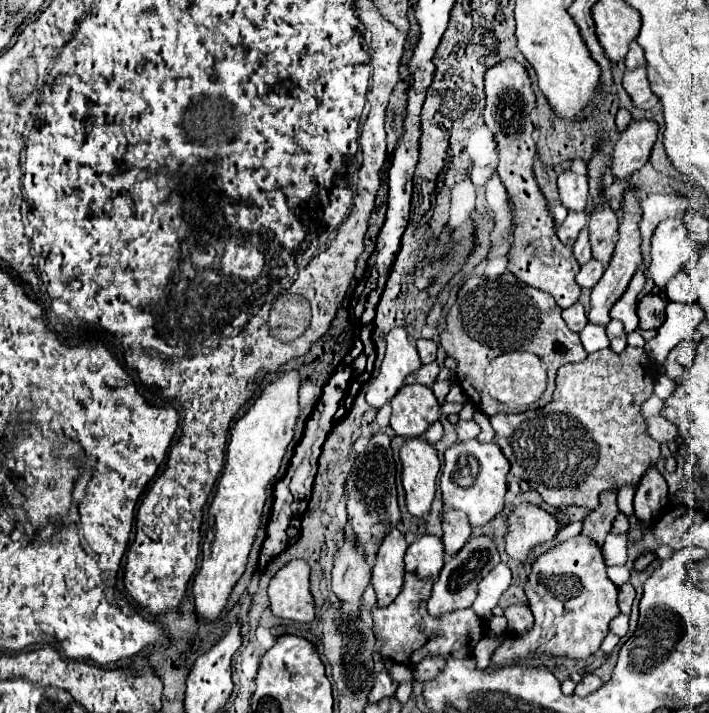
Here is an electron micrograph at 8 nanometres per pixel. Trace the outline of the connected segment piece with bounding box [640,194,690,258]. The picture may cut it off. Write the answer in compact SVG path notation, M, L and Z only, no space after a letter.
M648 194L640 200L640 206L642 206L642 220L640 220L642 254L644 258L648 258L648 248L650 248L650 238L654 228L664 218L684 214L684 210L690 206L690 200L682 194Z

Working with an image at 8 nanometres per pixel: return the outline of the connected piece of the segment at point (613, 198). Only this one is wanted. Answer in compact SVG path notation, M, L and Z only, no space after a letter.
M626 180L626 182L614 182L612 186L604 186L604 192L602 192L602 196L604 196L604 200L608 200L608 204L610 204L610 208L616 212L618 208L620 208L620 202L622 202L622 194L624 194L624 190L630 186L630 182Z

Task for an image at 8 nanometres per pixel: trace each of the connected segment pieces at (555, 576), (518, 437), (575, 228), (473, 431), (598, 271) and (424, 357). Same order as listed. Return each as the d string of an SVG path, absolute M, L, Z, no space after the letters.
M576 536L564 540L550 548L546 554L538 556L530 568L530 576L526 582L526 596L530 602L530 610L536 618L536 624L530 632L504 638L504 642L496 648L492 666L504 666L512 662L524 662L530 654L552 654L562 658L590 658L602 644L608 634L608 624L614 616L620 614L618 610L618 586L606 576L606 564L596 548L596 544L586 536Z
M626 346L620 354L604 348L576 364L564 364L556 374L556 390L550 404L522 414L498 414L490 418L496 430L496 444L512 464L510 472L526 480L530 488L538 490L544 502L556 508L584 506L592 510L598 506L602 490L620 490L624 484L638 486L642 474L660 458L660 446L646 432L642 416L642 404L652 396L656 376L656 364L648 358L646 350L632 346Z
M568 212L568 218L564 220L564 224L558 230L558 238L562 244L572 246L576 242L578 232L586 226L586 212Z
M458 420L456 432L458 432L458 440L470 440L480 434L480 426L474 420Z
M590 260L588 264L582 264L580 266L580 272L576 276L576 282L582 288L594 288L598 284L598 280L600 280L602 274L604 274L604 266L598 260Z
M420 338L420 340L416 340L416 348L418 348L422 364L430 364L436 360L436 344L432 340Z

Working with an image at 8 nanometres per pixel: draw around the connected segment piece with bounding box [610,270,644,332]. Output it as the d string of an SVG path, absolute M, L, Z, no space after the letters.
M638 270L628 286L628 290L622 294L622 298L612 306L610 316L620 320L626 328L626 332L634 332L638 328L638 316L636 316L636 302L638 302L638 294L642 292L644 286L644 274L642 270Z

